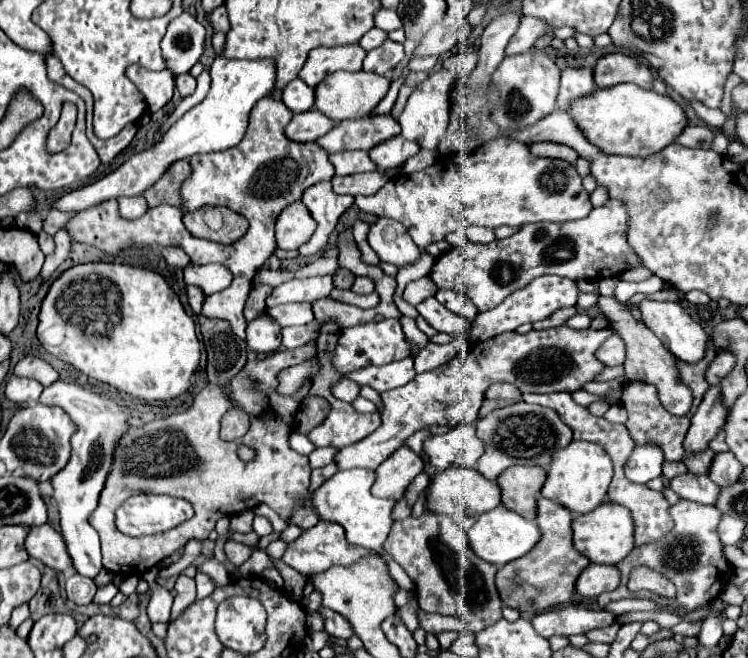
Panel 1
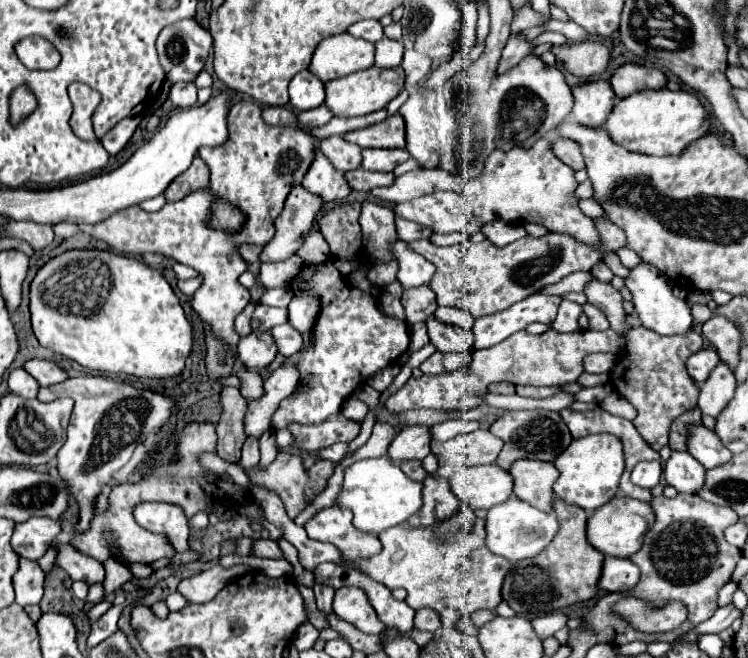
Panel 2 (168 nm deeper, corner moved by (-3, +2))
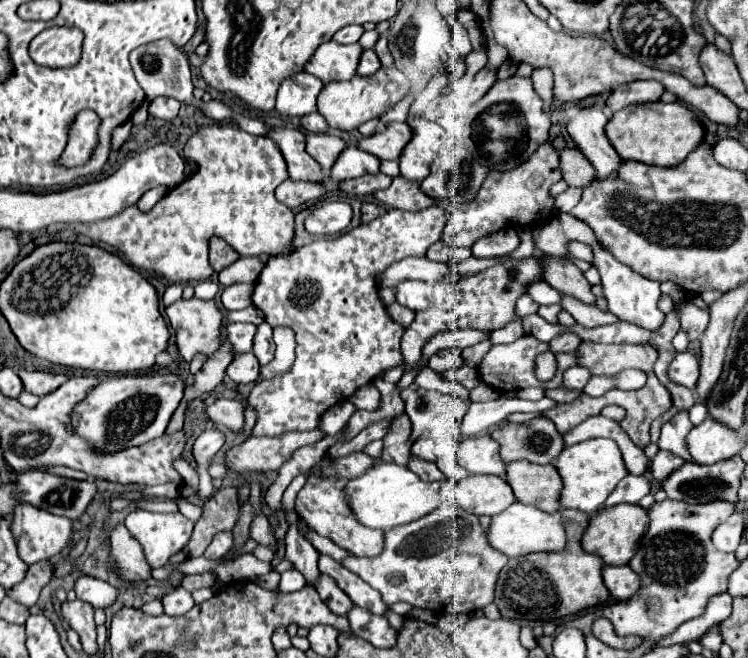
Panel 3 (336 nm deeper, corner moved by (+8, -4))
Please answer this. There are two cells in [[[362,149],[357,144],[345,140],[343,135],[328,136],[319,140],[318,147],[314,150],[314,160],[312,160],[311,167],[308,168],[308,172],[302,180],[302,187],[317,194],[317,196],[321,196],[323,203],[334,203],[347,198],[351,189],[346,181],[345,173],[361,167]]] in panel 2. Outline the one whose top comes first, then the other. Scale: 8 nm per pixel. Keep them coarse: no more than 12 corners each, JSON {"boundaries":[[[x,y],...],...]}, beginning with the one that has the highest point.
{"boundaries":[[[343,135],[319,140],[317,149],[336,170],[361,167],[363,148]],[[319,149],[302,187],[323,203],[347,198],[345,173],[336,170]]]}

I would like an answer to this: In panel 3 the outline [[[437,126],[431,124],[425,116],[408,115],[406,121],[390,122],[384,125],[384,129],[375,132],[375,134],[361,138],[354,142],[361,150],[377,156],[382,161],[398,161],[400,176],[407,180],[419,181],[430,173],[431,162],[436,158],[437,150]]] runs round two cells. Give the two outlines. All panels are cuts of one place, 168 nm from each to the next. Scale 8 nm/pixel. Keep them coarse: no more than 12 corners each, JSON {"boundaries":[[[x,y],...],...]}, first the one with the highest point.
{"boundaries":[[[408,115],[400,176],[421,183],[439,150],[437,126]],[[390,122],[354,142],[382,161],[398,161],[411,138],[403,122]]]}

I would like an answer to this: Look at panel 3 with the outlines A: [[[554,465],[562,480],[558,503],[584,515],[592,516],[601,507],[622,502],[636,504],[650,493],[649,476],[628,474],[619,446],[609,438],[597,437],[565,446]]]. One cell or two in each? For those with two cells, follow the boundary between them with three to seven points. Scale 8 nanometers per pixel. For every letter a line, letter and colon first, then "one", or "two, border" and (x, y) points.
A: two, border (628, 474), (610, 492), (604, 502), (604, 506)

